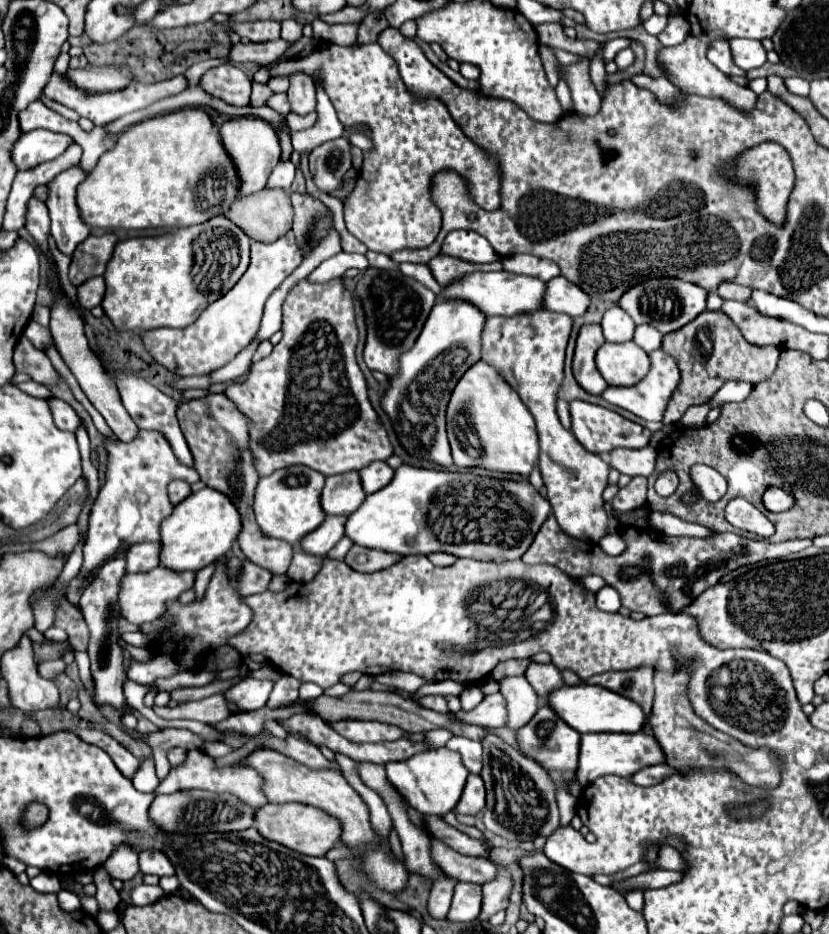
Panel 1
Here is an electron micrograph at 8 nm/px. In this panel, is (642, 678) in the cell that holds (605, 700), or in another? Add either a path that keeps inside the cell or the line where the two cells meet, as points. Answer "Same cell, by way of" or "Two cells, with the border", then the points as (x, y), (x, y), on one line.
Two cells, with the border (587, 682), (588, 684), (602, 686), (602, 688), (607, 688), (620, 696), (633, 700), (636, 704), (640, 705), (640, 708), (643, 708), (646, 720)

